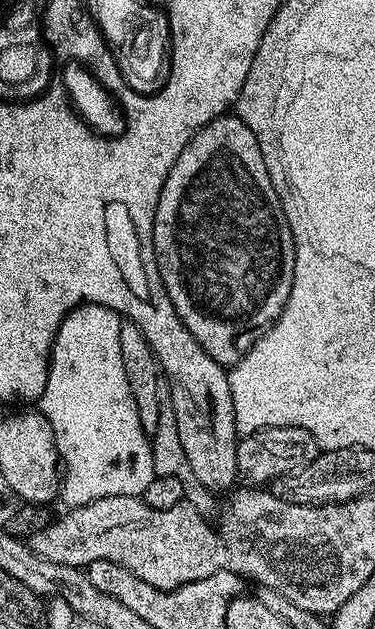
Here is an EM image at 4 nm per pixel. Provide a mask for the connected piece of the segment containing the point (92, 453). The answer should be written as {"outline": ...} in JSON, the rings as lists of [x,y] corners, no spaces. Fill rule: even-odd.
{"outline":[[[82,303],[66,315],[59,325],[57,336],[53,338],[49,376],[39,400],[39,411],[51,425],[57,442],[59,463],[63,468],[59,499],[69,509],[82,507],[103,497],[141,497],[155,483],[150,436],[139,425],[135,397],[131,397],[131,385],[127,385],[127,373],[123,373],[123,356],[119,350],[122,322],[122,316],[109,307],[98,303]]]}

